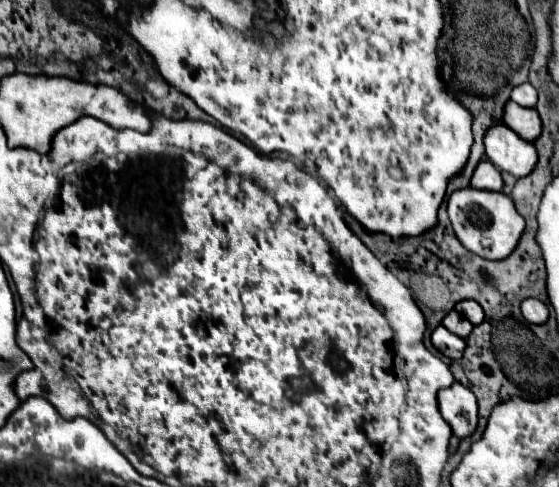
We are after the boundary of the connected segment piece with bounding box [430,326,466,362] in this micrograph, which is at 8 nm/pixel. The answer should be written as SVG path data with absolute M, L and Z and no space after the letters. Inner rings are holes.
M438 326L432 332L432 344L436 350L440 350L446 358L450 358L452 362L458 362L462 358L462 352L466 348L466 342L462 338L458 338L456 334L448 332L444 326Z

